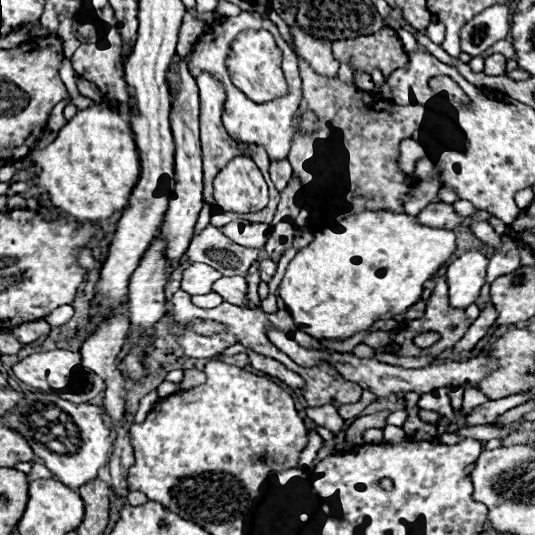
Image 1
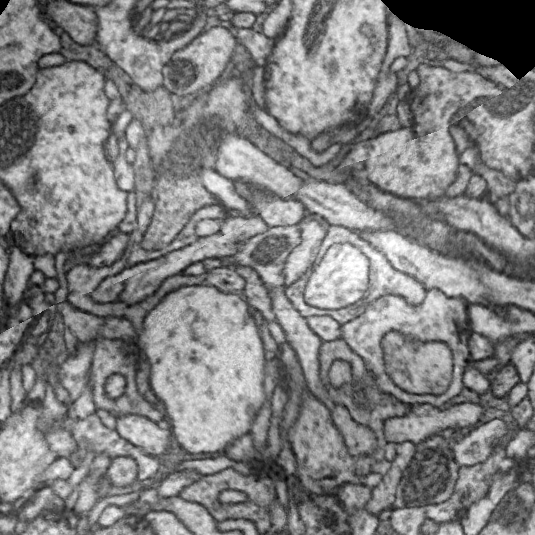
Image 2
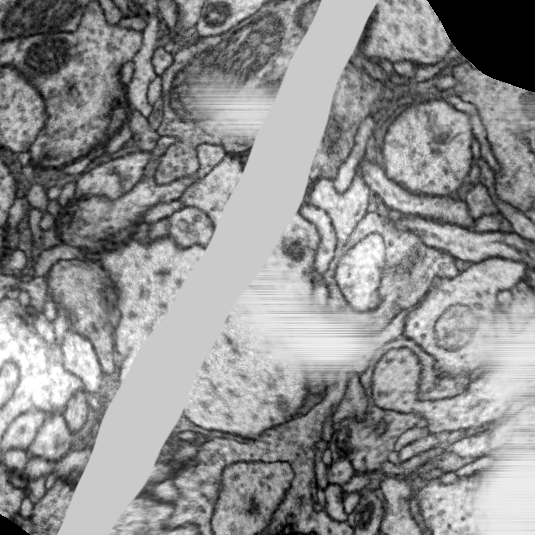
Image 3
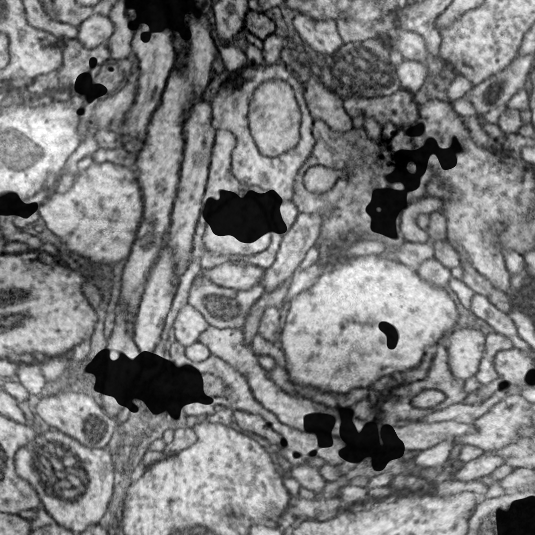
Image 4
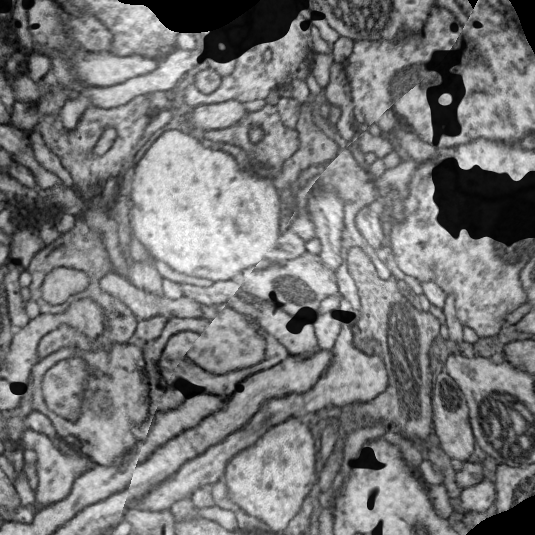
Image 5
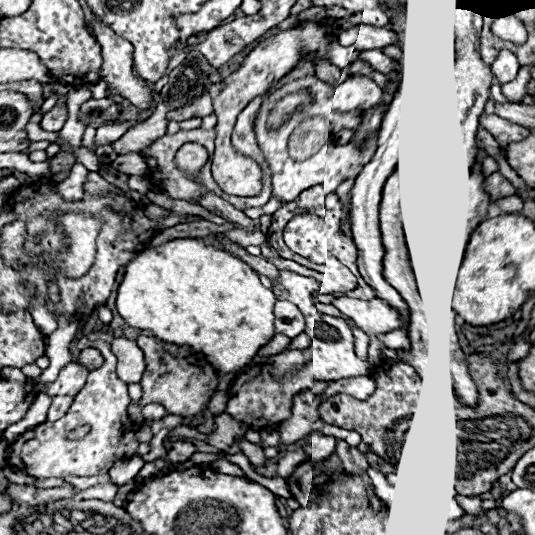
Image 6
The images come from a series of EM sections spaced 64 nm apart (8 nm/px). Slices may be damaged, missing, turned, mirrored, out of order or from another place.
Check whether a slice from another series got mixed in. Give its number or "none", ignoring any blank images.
none

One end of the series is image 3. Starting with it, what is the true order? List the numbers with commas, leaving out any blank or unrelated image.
3, 6, 5, 2, 4, 1

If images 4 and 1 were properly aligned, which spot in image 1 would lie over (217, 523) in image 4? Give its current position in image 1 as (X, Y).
(232, 470)

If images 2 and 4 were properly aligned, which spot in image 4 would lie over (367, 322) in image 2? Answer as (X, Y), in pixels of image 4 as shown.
(262, 176)

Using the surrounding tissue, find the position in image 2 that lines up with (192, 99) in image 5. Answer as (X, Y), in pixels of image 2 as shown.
(148, 462)

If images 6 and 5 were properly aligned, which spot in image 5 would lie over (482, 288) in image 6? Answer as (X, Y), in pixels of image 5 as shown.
(284, 458)

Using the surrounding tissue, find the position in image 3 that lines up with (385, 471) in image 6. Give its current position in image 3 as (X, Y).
(157, 103)

